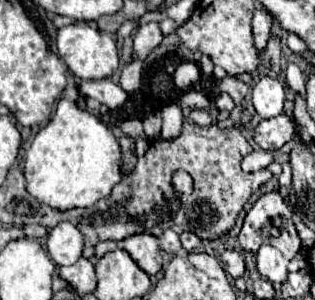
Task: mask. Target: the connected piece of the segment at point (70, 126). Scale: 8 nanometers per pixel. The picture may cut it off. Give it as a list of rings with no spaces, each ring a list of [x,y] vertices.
[[[61,98],[57,102],[57,110],[51,118],[51,122],[37,132],[33,138],[27,154],[25,154],[25,182],[27,192],[37,198],[43,204],[49,204],[57,210],[69,210],[69,208],[87,208],[99,202],[101,198],[107,198],[115,184],[121,180],[121,150],[119,142],[113,136],[113,132],[89,110],[83,110],[77,106],[77,102]]]

